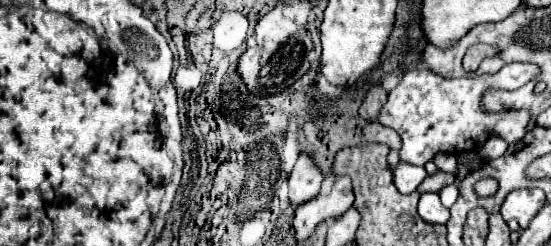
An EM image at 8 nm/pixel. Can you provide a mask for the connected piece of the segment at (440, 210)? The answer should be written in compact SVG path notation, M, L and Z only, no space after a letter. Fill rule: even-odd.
M424 193L420 197L418 215L424 217L426 223L446 223L450 219L450 211L440 203L438 193Z

